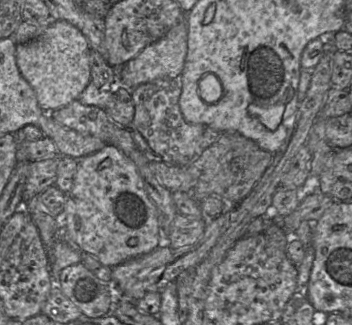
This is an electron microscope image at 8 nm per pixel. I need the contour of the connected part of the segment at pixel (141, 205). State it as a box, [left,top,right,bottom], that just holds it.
[61,144,161,267]

